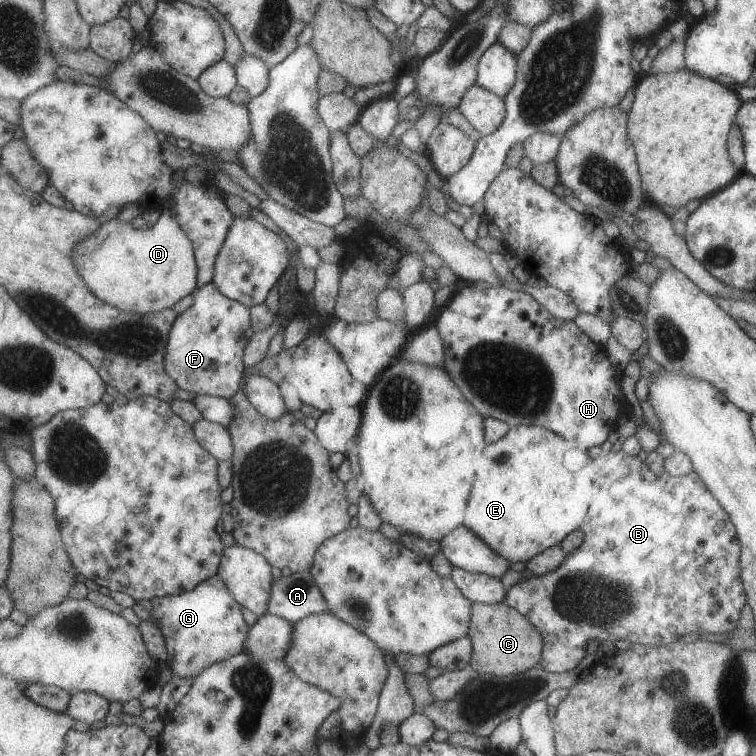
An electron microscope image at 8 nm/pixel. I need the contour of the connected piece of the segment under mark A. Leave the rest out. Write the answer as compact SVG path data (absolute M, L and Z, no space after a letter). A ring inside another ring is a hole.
M311 571L291 572L273 582L267 613L296 625L309 615L329 613L329 606Z

